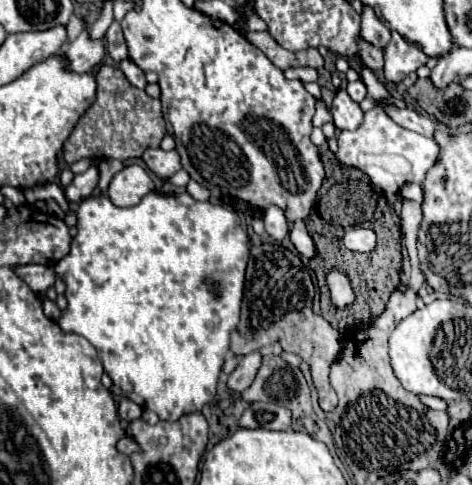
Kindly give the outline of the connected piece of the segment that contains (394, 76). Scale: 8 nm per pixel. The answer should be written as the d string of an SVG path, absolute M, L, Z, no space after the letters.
M398 31L392 33L392 39L384 49L384 61L386 61L384 77L394 83L404 81L410 73L414 73L422 65L432 69L438 63L438 59L428 61L428 57L422 53L422 49L418 49L418 45L408 43Z

